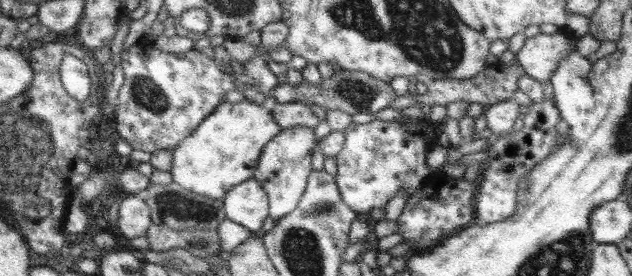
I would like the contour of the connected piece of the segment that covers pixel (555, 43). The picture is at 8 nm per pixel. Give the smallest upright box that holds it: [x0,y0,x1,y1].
[516,31,575,85]

